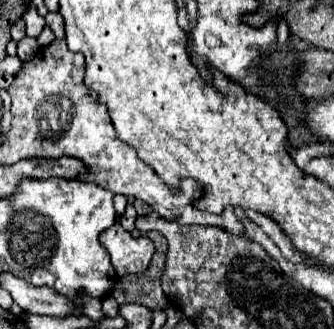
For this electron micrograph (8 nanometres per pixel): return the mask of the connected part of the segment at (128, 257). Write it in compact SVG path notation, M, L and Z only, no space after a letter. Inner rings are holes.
M120 223L108 227L100 235L100 243L108 249L112 265L120 277L146 271L154 253L154 243L148 237L136 239L128 231L124 231Z

